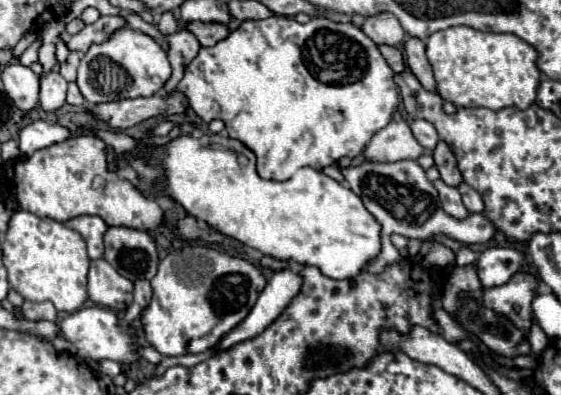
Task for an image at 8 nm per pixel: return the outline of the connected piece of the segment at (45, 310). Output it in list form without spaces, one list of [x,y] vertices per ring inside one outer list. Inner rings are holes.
[[[25,300],[21,306],[21,314],[29,320],[57,320],[57,310],[51,302]]]

